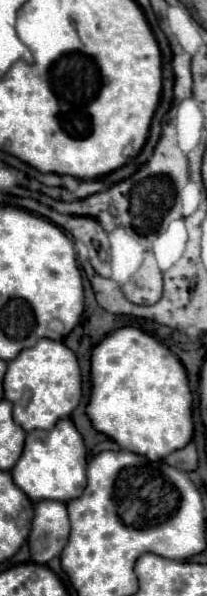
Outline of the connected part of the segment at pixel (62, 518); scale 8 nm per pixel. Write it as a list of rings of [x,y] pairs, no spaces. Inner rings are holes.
[[[41,500],[35,504],[35,516],[29,532],[31,560],[47,564],[59,556],[69,538],[69,518],[63,502]]]

